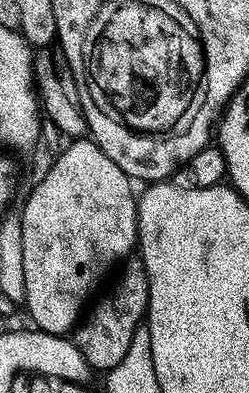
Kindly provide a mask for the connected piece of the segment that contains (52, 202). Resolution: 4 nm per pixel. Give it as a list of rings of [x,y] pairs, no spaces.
[[[91,139],[69,140],[63,146],[58,157],[54,159],[50,171],[47,171],[36,182],[38,183],[33,187],[32,194],[24,201],[24,209],[21,208],[19,210],[20,222],[22,223],[22,275],[26,275],[26,299],[24,300],[23,308],[25,310],[28,309],[29,315],[32,316],[31,324],[39,329],[41,333],[68,335],[75,330],[78,322],[81,320],[82,314],[89,304],[88,296],[91,295],[92,288],[107,275],[108,269],[114,268],[116,264],[119,266],[129,256],[127,253],[131,249],[133,252],[137,248],[136,203],[138,193],[137,190],[132,190],[132,185],[134,186],[133,178],[128,177],[126,171],[122,171],[122,167],[118,167],[118,163],[114,163],[114,159],[110,159],[110,155],[106,155],[106,151],[102,151],[102,147],[98,147],[95,141]]]

